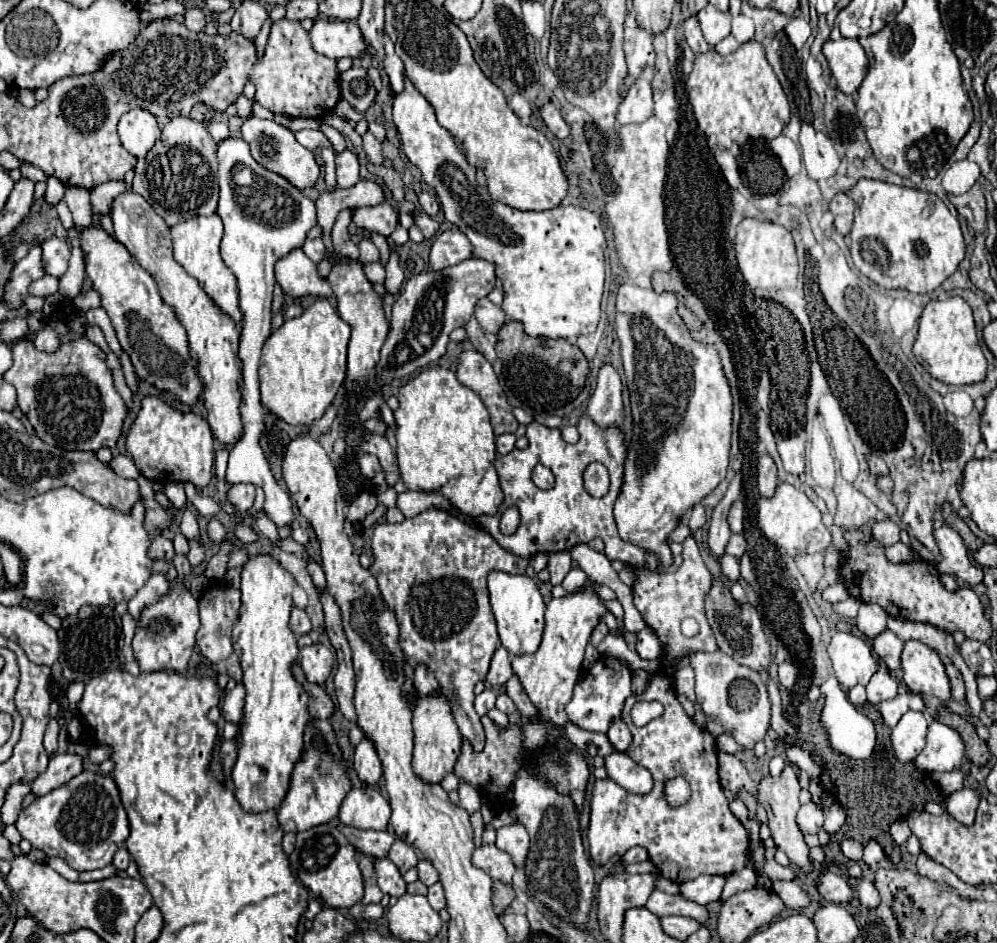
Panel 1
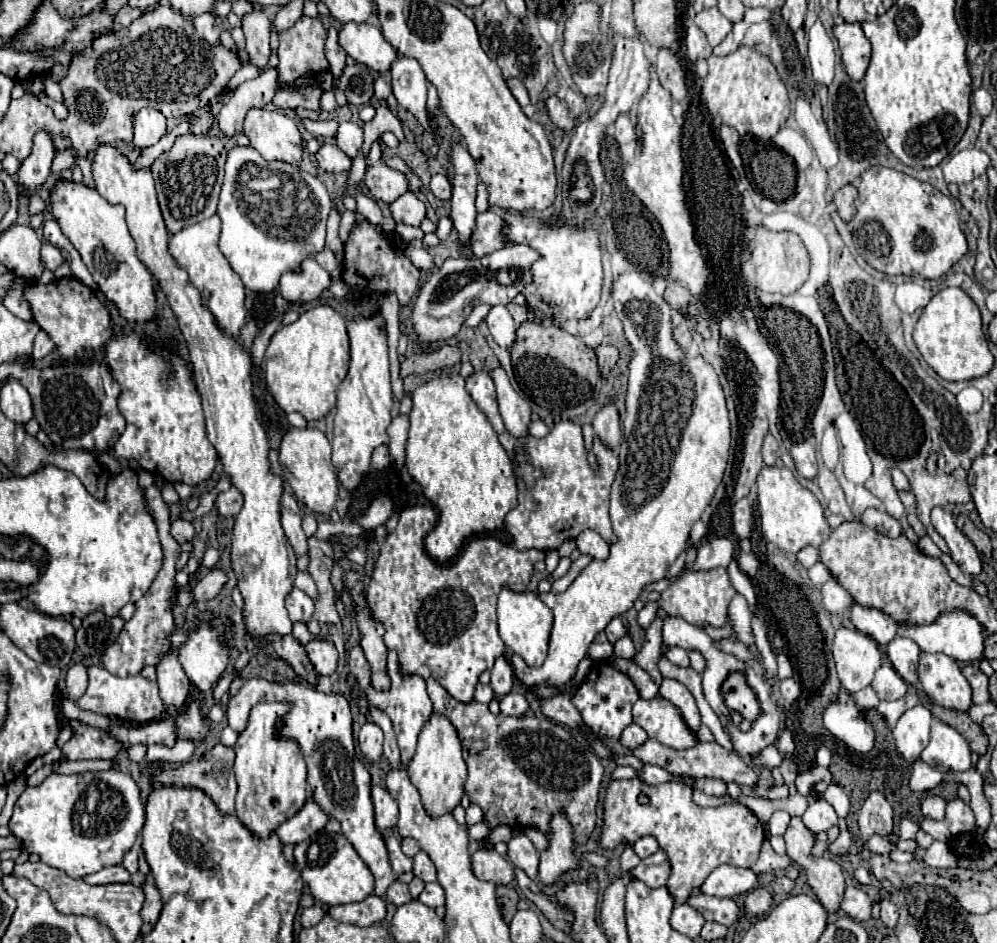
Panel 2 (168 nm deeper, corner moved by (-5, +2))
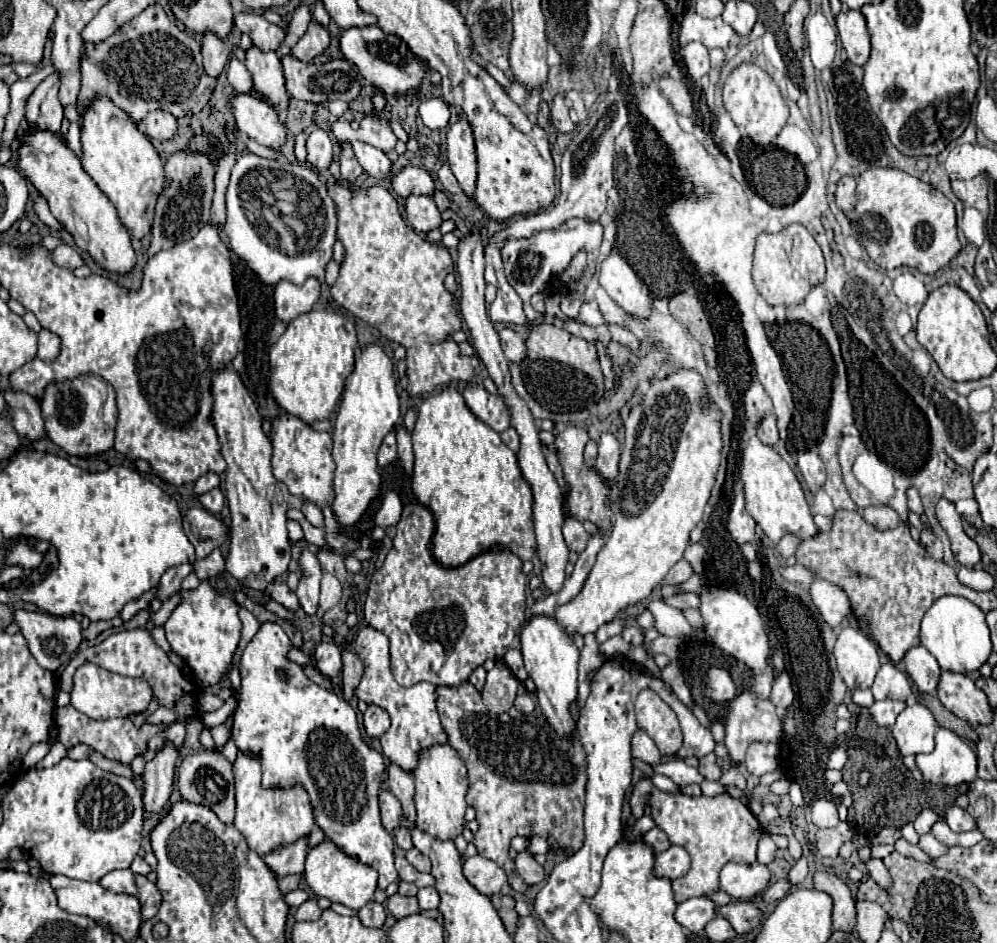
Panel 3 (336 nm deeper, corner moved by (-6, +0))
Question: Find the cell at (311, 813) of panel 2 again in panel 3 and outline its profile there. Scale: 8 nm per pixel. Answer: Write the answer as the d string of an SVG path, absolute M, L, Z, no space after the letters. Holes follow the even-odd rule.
M301 838L291 846L281 846L279 850L267 854L263 860L273 870L277 880L281 880L287 874L301 874L305 866L305 856L307 856L307 838Z

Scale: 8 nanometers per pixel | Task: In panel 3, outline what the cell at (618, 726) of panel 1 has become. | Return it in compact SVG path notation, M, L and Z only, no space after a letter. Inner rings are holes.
M637 730L635 732L633 742L631 742L631 748L633 748L633 756L637 760L643 760L643 762L647 762L651 766L659 764L659 760L661 760L661 754L659 754L655 742L643 730Z

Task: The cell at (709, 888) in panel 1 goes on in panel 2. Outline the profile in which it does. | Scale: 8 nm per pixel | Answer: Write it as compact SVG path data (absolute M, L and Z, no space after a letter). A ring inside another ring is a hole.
M722 864L706 878L706 882L700 886L700 892L708 896L734 898L750 892L754 886L756 886L756 874L752 870Z

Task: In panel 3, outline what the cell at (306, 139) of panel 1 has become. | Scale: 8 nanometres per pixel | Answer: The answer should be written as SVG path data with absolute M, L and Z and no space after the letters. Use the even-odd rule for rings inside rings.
M351 142L353 146L353 152L355 152L355 158L357 162L363 166L363 170L367 170L373 178L377 180L385 180L385 178L391 178L391 160L387 158L387 154L379 148L373 148L371 144L365 144L365 142Z

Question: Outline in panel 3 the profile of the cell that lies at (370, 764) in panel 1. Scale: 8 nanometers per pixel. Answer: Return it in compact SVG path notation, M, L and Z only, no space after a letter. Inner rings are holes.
M369 704L363 716L365 716L365 720L363 720L365 730L367 730L367 734L369 734L371 738L373 738L373 736L379 738L379 736L389 728L389 714L387 714L387 710L383 710L381 706Z

